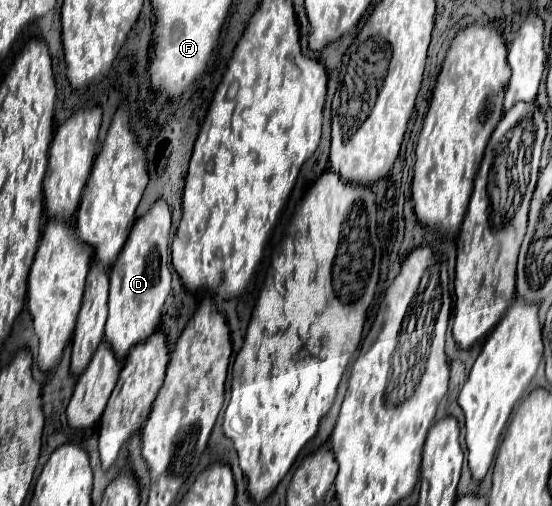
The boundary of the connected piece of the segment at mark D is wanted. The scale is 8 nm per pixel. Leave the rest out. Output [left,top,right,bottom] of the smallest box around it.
[104,199,170,361]

